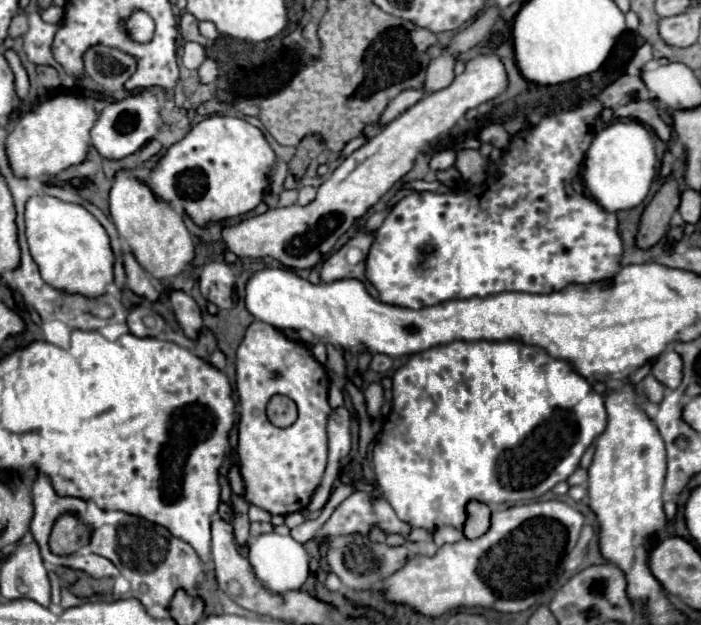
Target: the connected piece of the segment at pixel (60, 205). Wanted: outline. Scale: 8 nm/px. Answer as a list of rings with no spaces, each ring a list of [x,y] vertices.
[[[48,194],[32,196],[26,202],[24,222],[30,254],[50,286],[84,296],[100,296],[106,292],[106,286],[114,280],[110,238],[102,224],[84,206],[62,202]]]

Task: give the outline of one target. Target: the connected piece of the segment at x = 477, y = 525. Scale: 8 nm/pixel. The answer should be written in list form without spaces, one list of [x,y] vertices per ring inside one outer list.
[[[470,502],[466,506],[466,512],[468,512],[468,520],[464,526],[466,538],[474,540],[478,536],[484,536],[490,530],[490,516],[492,516],[490,508],[482,502]]]

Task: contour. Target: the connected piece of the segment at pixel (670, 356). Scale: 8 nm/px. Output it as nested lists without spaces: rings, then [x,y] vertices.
[[[668,350],[664,354],[660,354],[654,360],[652,366],[652,374],[658,382],[662,382],[668,388],[678,388],[682,382],[682,356],[674,350]]]

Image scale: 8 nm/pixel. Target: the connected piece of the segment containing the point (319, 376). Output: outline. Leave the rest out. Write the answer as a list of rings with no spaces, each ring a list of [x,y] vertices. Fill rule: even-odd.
[[[254,320],[248,326],[246,336],[236,350],[236,390],[240,396],[240,408],[242,408],[242,416],[238,422],[238,456],[242,464],[240,474],[246,482],[244,498],[250,504],[260,506],[270,514],[278,514],[278,516],[286,516],[308,508],[312,494],[320,486],[326,470],[326,456],[328,456],[326,422],[332,412],[328,404],[328,386],[330,386],[330,380],[328,380],[326,368],[312,356],[308,346],[300,342],[292,342],[278,328],[270,324]],[[274,394],[284,394],[292,398],[298,406],[298,420],[288,428],[276,428],[266,418],[266,404]]]

